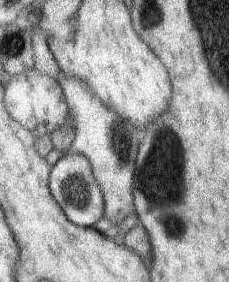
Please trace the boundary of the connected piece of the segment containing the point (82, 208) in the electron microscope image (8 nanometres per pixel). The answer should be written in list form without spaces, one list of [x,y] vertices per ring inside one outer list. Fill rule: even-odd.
[[[68,154],[55,165],[51,187],[56,200],[65,208],[66,214],[80,226],[96,227],[98,221],[107,217],[108,201],[105,189],[99,183],[92,161],[83,154]]]

